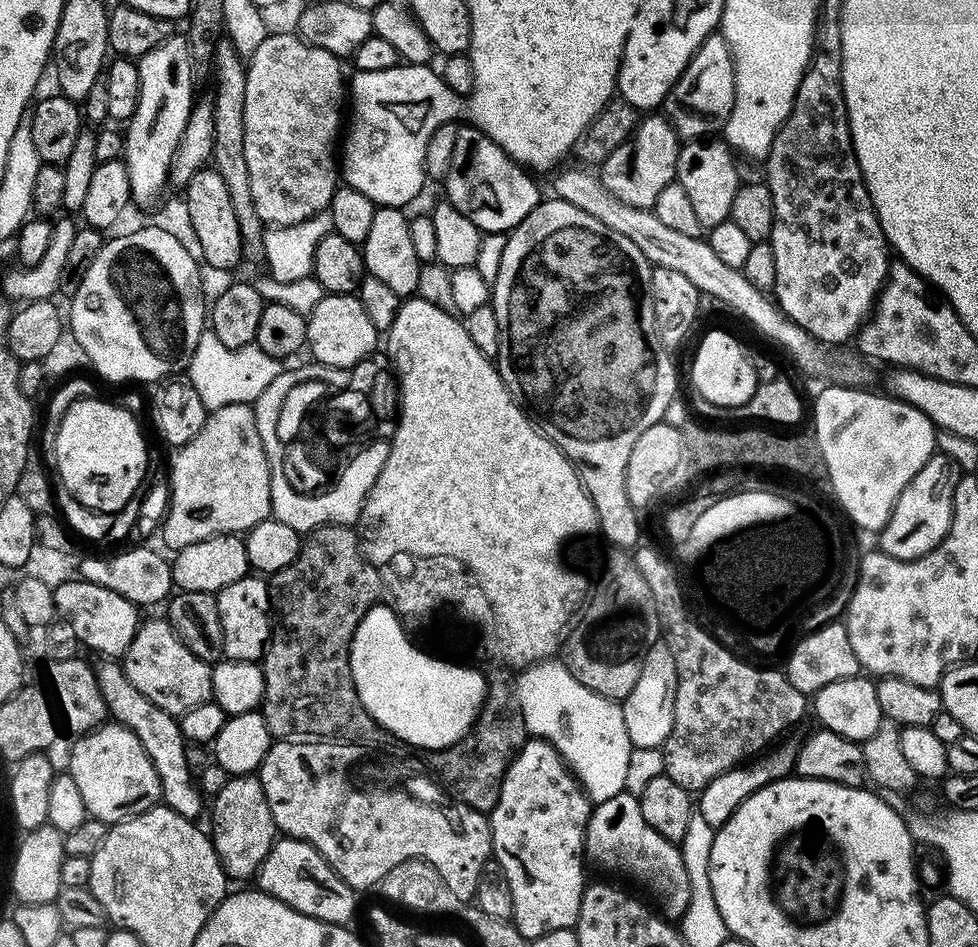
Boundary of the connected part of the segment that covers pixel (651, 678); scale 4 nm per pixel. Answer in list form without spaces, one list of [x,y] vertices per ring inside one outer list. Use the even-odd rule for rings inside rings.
[[[658,639],[646,650],[646,662],[642,662],[642,674],[634,690],[622,701],[626,734],[630,734],[633,748],[660,748],[674,726],[674,694],[678,694],[678,666],[674,666],[674,654],[664,639]]]

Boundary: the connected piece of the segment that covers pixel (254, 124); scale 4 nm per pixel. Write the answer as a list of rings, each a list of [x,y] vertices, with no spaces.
[[[273,31],[254,50],[254,54],[246,64],[246,106],[244,107],[244,125],[246,126],[246,166],[250,169],[250,194],[254,194],[254,210],[258,210],[258,218],[262,218],[265,226],[285,228],[300,224],[312,216],[325,211],[332,201],[334,190],[338,187],[338,141],[342,136],[340,119],[346,112],[346,76],[340,69],[341,57],[330,54],[330,50],[322,50],[317,44],[307,44],[295,31]]]

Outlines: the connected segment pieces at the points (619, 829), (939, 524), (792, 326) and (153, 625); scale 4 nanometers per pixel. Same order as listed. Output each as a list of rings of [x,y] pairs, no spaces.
[[[623,791],[614,794],[614,798],[606,798],[606,802],[593,807],[584,831],[584,851],[587,859],[591,863],[593,860],[598,867],[637,880],[656,899],[655,907],[665,920],[676,922],[683,916],[686,906],[690,902],[690,874],[686,874],[686,866],[679,847],[671,844],[666,838],[662,838],[662,834],[658,834],[658,830],[654,830],[654,826],[650,826],[650,822],[646,822],[646,818],[642,818],[642,806],[637,797]]]
[[[940,455],[931,456],[926,466],[922,466],[922,470],[918,470],[918,474],[910,478],[906,490],[898,494],[886,526],[878,533],[879,551],[887,556],[899,560],[916,560],[934,550],[934,546],[938,546],[942,538],[946,538],[952,521],[954,490],[958,486],[962,471],[955,459],[952,461],[950,457]]]
[[[583,167],[568,168],[556,181],[552,188],[555,199],[565,200],[578,210],[586,210],[586,214],[594,214],[610,230],[618,230],[618,234],[623,234],[625,238],[630,238],[642,254],[657,268],[666,270],[678,270],[678,274],[683,274],[694,282],[694,286],[705,297],[713,296],[716,300],[721,300],[724,304],[729,304],[738,315],[744,320],[749,320],[758,331],[764,336],[769,336],[776,344],[788,348],[790,355],[796,359],[796,364],[808,376],[825,376],[825,381],[836,386],[846,388],[864,388],[872,380],[872,376],[867,372],[869,365],[863,359],[836,361],[834,357],[828,357],[823,347],[806,330],[802,330],[795,322],[789,320],[779,307],[765,293],[760,292],[744,277],[743,271],[738,268],[726,266],[726,262],[718,259],[718,254],[710,250],[707,239],[689,238],[687,234],[681,234],[678,230],[673,230],[671,226],[665,226],[651,210],[646,208],[635,208],[626,206],[618,198],[614,198],[606,190],[606,186],[601,182],[599,175],[590,173]]]
[[[145,619],[141,623],[124,652],[122,667],[138,694],[177,718],[183,716],[186,710],[212,700],[212,665],[190,654],[190,650],[182,646],[180,639],[172,633],[167,619]]]

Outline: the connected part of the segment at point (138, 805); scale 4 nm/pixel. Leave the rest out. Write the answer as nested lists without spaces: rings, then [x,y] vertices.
[[[106,722],[101,728],[77,736],[71,742],[72,753],[68,756],[66,771],[78,785],[91,819],[103,820],[109,826],[119,824],[121,820],[142,814],[160,800],[158,774],[154,774],[154,766],[150,758],[146,758],[142,742],[138,742],[130,730],[118,723]]]

